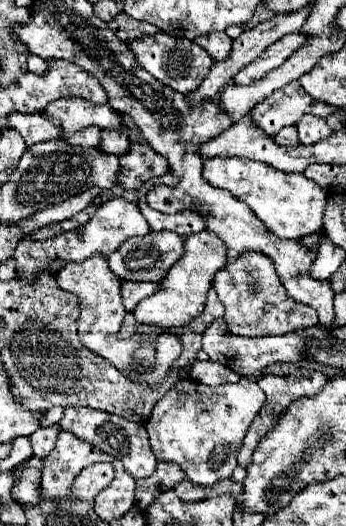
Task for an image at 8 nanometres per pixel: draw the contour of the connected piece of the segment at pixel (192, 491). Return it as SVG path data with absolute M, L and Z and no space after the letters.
M187 479L183 483L177 483L175 491L177 491L177 495L183 501L199 501L199 499L203 499L203 489L197 487L197 485L193 485L193 483L189 483Z

